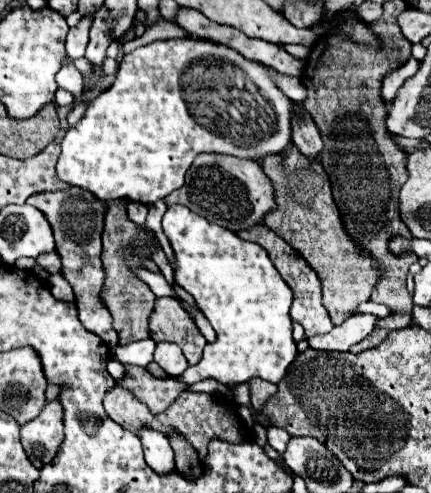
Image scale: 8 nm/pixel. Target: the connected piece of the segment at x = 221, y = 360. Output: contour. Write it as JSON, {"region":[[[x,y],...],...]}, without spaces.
{"region":[[[180,205],[168,206],[162,231],[176,257],[174,283],[194,297],[196,307],[216,331],[216,341],[206,343],[200,363],[176,379],[186,385],[214,379],[226,387],[254,377],[278,383],[296,359],[298,349],[292,341],[292,319],[288,315],[292,291],[268,261],[266,251]]]}

